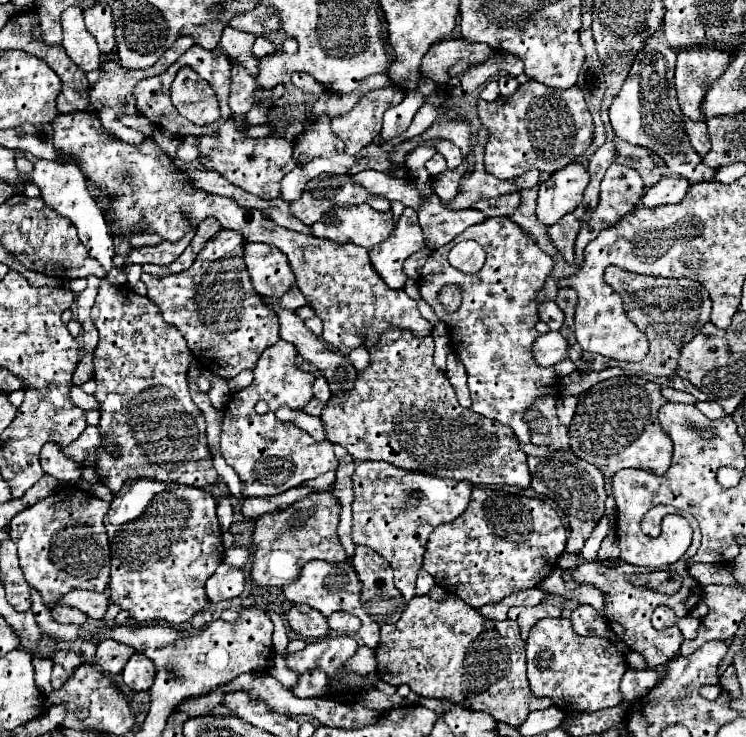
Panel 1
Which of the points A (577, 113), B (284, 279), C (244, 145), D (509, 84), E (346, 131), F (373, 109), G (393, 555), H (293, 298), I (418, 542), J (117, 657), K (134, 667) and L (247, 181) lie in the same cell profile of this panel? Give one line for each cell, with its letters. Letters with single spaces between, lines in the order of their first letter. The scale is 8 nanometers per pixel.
A
B
C L
D
E F
G I
H
J
K

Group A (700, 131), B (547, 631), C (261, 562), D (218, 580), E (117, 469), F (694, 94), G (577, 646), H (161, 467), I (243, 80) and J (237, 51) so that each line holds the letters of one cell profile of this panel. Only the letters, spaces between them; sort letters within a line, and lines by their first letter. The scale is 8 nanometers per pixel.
A
B G
C
D
E H
F
I
J

